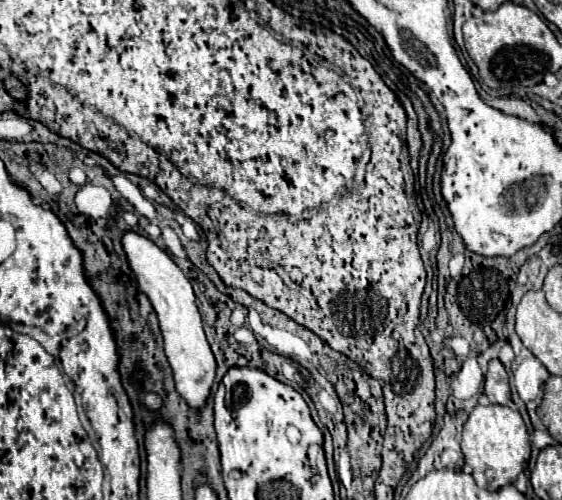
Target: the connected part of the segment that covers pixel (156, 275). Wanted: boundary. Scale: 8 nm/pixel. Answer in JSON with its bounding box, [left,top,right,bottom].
[123,231,217,409]

